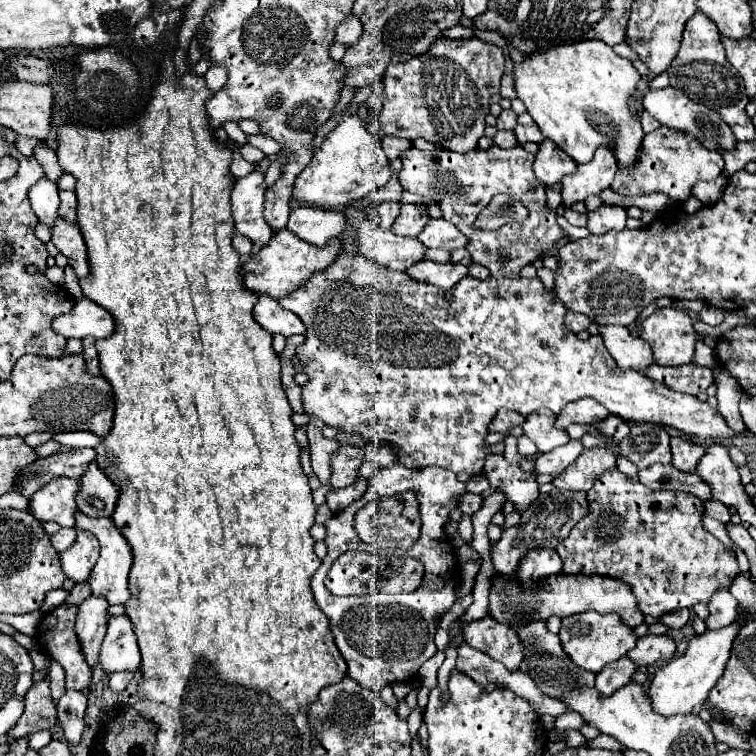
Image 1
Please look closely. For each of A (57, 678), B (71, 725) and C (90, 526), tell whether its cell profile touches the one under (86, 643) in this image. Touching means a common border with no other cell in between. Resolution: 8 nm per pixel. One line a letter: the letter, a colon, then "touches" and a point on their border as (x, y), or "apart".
A: apart
B: apart
C: touches (102, 597)

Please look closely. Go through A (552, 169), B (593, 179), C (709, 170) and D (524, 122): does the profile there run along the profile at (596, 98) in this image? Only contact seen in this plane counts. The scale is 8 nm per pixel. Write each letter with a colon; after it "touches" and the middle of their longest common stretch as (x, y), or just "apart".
A: touches (563, 150)
B: touches (599, 147)
C: touches (635, 156)
D: touches (536, 124)

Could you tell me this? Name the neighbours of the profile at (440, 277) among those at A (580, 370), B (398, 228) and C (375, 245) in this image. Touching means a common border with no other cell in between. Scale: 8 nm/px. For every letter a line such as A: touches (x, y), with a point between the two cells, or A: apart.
A: touches (433, 283)
B: apart
C: touches (414, 263)

